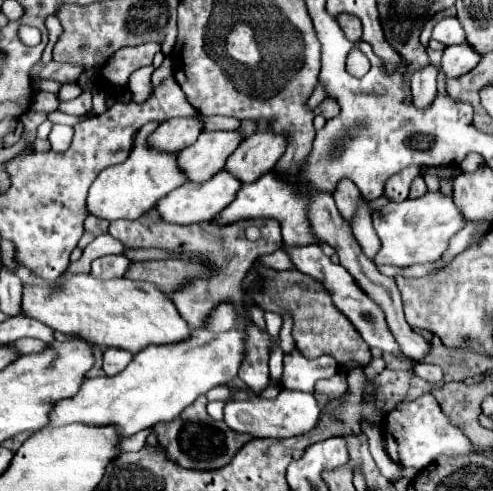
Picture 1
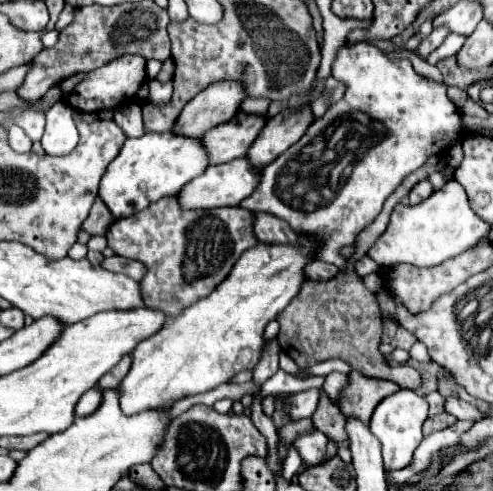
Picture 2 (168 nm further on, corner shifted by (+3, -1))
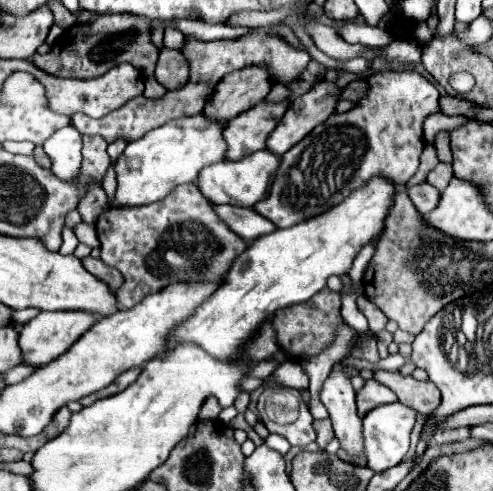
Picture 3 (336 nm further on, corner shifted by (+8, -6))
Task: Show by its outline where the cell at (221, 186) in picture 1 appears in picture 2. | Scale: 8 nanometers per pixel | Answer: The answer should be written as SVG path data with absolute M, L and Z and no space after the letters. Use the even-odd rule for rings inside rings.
M245 157L233 159L233 163L207 167L205 173L201 173L197 179L193 179L185 187L181 187L181 191L177 193L179 207L181 209L217 209L217 207L239 205L247 195L253 193L253 189L257 185L257 177L259 177L259 173L253 171L253 167L247 163Z

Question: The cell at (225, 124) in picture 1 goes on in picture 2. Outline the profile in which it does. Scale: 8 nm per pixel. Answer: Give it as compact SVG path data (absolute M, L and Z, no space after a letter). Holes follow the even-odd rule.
M245 99L239 107L239 113L247 113L247 115L265 115L267 107L269 107L269 99Z

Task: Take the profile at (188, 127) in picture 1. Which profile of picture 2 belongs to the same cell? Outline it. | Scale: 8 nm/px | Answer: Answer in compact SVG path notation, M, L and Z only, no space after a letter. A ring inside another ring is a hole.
M217 81L183 107L181 115L177 117L177 123L173 123L171 127L171 133L189 139L199 139L205 131L229 121L237 113L243 99L245 93L239 81Z

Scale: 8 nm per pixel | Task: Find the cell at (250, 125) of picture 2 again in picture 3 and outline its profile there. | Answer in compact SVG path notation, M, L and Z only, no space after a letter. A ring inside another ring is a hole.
M266 100L228 120L224 126L224 140L228 142L226 160L240 160L258 150L264 150L268 134L276 128L288 106L288 100Z

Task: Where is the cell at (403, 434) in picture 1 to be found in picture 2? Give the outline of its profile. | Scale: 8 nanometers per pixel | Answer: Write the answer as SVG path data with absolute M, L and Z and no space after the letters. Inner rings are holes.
M399 389L397 393L385 397L377 405L377 409L371 417L369 429L383 445L383 463L385 463L387 471L403 469L405 465L409 465L409 461L413 457L413 451L417 449L417 445L423 439L421 427L427 419L427 409L429 409L429 403L423 397L415 395L415 391L411 391L411 389Z

